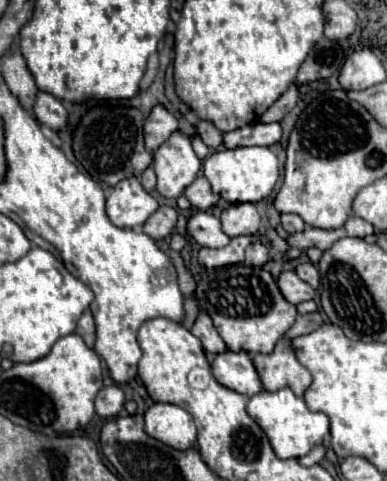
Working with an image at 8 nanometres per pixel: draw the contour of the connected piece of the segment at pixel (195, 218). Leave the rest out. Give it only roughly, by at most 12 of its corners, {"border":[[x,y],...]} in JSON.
{"border":[[197,211],[187,235],[199,247],[225,247],[231,239],[219,219]]}

